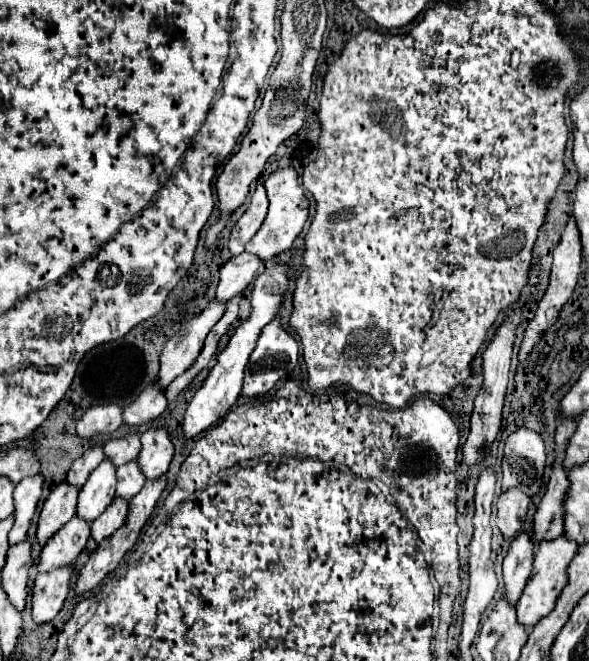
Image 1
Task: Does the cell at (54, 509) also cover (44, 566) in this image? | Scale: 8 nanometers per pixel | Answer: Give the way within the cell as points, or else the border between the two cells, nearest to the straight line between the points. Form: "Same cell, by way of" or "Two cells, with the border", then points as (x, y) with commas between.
Two cells, with the border (43, 546), (60, 528), (62, 528), (62, 526), (64, 526), (64, 524), (66, 524), (66, 522), (69, 522), (75, 515), (77, 515)

